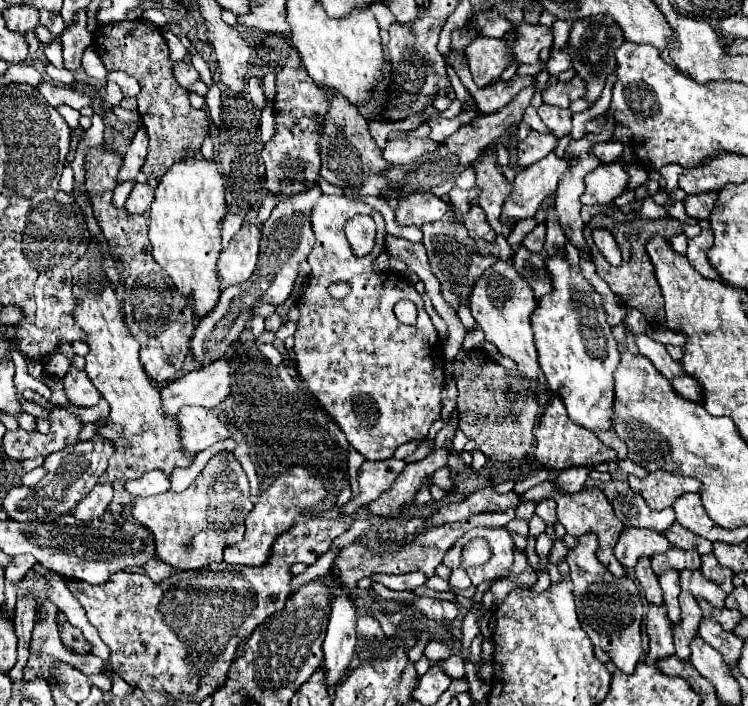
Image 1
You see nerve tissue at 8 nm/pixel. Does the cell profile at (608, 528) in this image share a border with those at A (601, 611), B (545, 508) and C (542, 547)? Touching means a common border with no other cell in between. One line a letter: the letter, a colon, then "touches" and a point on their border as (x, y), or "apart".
A: touches (597, 555)
B: touches (556, 508)
C: apart

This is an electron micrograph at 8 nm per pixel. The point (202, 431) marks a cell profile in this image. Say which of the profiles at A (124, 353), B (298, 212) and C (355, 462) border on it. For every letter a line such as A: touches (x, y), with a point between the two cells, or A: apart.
A: touches (179, 440)
B: apart
C: apart

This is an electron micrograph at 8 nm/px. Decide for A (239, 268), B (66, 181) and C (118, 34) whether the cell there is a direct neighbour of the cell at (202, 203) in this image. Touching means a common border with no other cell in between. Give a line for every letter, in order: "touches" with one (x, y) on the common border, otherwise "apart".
A: touches (216, 268)
B: apart
C: touches (178, 160)

